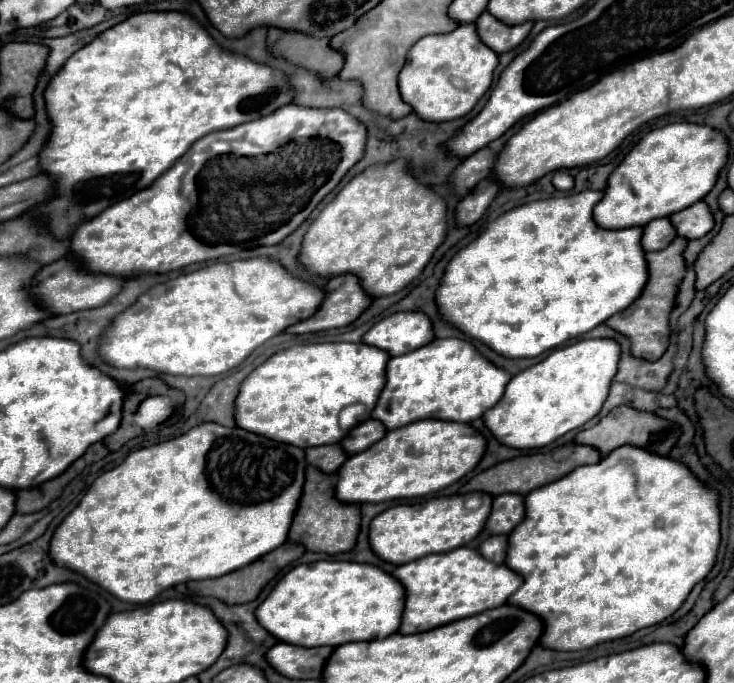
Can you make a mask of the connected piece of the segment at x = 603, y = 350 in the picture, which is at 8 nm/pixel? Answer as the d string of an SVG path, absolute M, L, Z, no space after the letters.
M580 340L550 352L536 366L520 372L506 386L500 402L484 414L484 424L506 446L538 448L594 418L608 398L618 372L620 346L616 340Z

